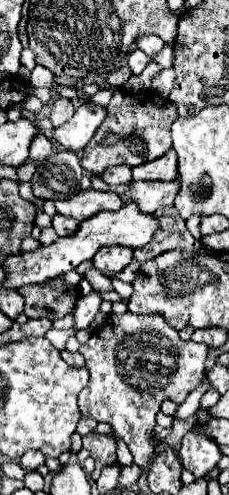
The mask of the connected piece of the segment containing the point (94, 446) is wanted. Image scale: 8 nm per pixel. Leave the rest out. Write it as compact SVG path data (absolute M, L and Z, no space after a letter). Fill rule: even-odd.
M88 433L84 439L84 449L90 451L90 457L96 461L96 469L92 471L92 479L100 477L102 467L116 463L116 439L112 435Z

